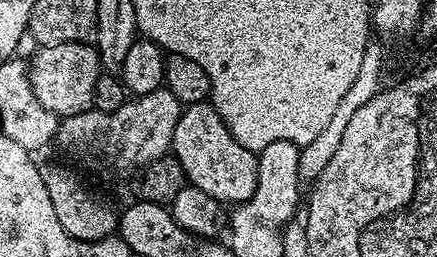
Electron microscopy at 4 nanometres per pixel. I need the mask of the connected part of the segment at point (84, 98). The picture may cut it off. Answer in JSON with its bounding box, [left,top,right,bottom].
[28,42,100,119]

